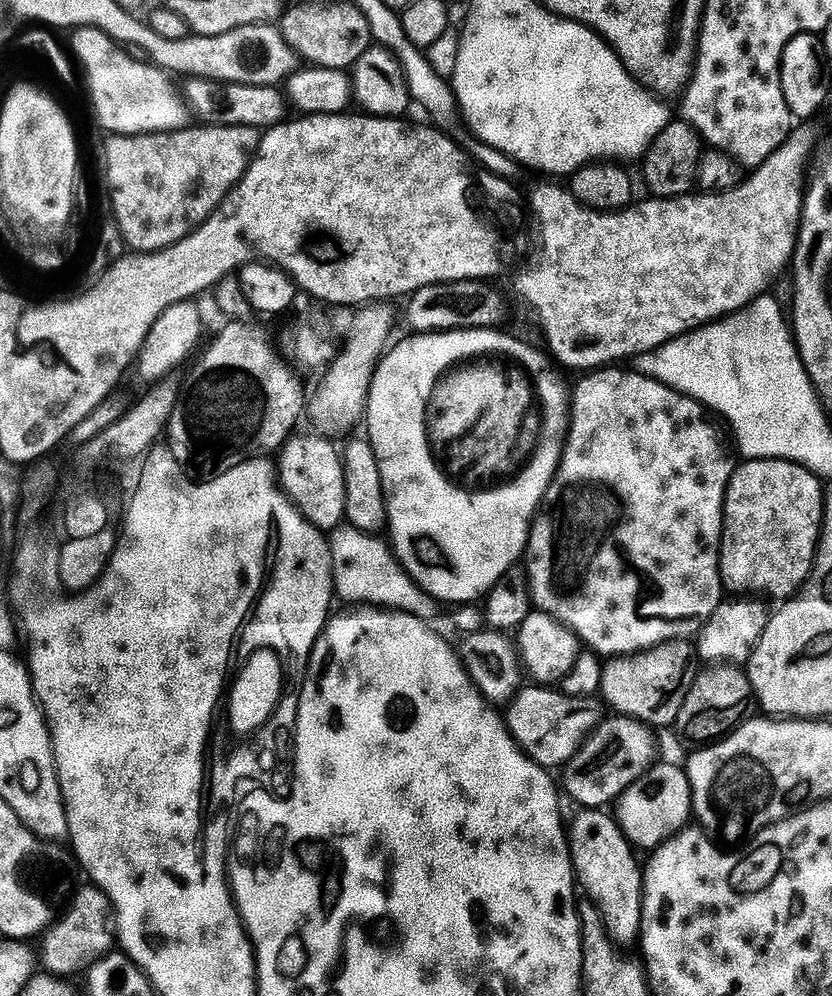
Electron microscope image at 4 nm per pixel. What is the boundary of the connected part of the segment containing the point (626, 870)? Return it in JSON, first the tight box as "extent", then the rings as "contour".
{"extent":[567,808,644,943],"contour":[[[580,808],[577,816],[570,820],[567,829],[568,847],[572,850],[572,866],[576,873],[579,887],[586,891],[587,899],[595,904],[600,915],[604,918],[604,926],[613,941],[635,943],[640,939],[640,923],[644,909],[644,873],[641,861],[636,861],[637,853],[633,845],[624,837],[615,815],[598,808]]]}

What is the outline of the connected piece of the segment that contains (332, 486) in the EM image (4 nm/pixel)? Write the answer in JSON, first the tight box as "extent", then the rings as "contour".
{"extent":[278,434,346,530],"contour":[[[296,434],[279,453],[278,483],[285,496],[295,504],[301,514],[316,528],[335,530],[345,523],[346,482],[344,461],[338,448],[327,436]]]}

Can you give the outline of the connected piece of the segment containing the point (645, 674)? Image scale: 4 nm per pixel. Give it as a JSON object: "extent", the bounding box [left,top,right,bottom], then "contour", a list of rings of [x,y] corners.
{"extent":[599,640,698,730],"contour":[[[676,640],[635,656],[609,659],[604,664],[599,695],[604,696],[613,713],[629,716],[639,724],[647,724],[656,730],[671,729],[698,675],[698,668],[688,664],[691,656],[694,656],[693,645],[686,640]]]}

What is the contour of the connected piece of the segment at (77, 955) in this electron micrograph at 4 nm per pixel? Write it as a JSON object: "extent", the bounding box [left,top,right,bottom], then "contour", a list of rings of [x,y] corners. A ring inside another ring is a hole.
{"extent":[38,886,114,978],"contour":[[[95,886],[87,887],[71,897],[70,903],[63,909],[62,915],[43,933],[42,939],[39,941],[39,943],[41,942],[40,952],[38,948],[39,967],[41,964],[44,967],[41,969],[45,973],[57,978],[69,978],[68,976],[78,968],[85,969],[98,958],[113,951],[114,948],[113,906],[103,890]]]}

